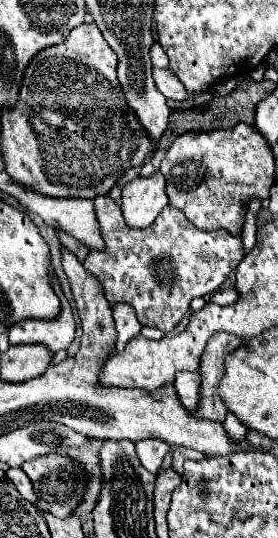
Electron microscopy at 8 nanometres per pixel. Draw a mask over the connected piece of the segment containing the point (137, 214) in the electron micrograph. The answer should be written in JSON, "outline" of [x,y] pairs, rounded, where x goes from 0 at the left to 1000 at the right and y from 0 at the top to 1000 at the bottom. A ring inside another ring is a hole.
{"outline":[[[576,318],[547,329],[475,333],[439,351],[439,400],[460,422],[518,426],[554,414],[568,396],[604,381],[597,366],[597,336]]]}

